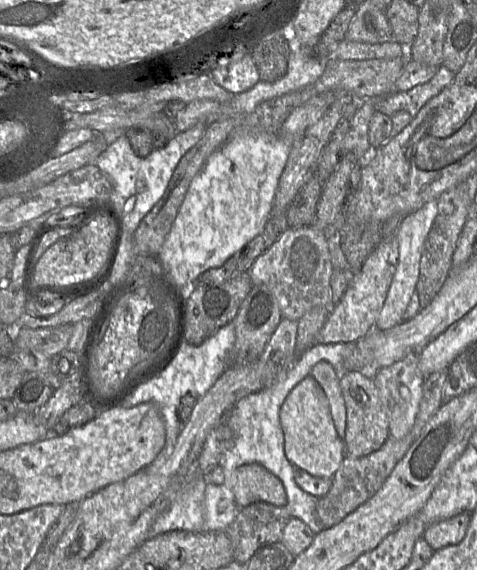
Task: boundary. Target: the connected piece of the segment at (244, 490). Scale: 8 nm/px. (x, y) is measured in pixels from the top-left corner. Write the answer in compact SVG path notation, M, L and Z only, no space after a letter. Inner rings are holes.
M258 463L244 464L236 469L232 491L239 508L257 502L278 507L287 504L286 492L280 479Z

